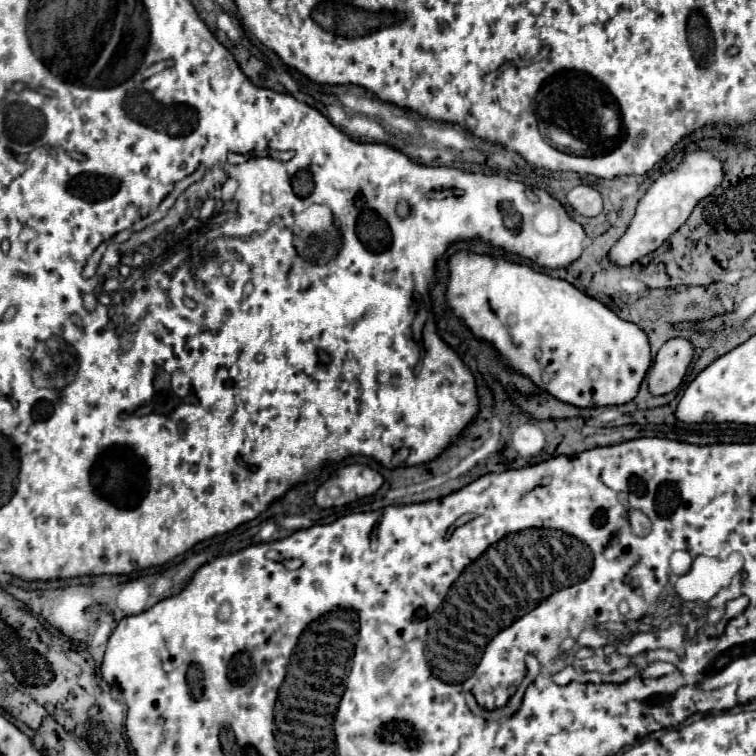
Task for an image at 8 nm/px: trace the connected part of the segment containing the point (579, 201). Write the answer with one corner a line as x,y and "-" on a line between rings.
577,185
567,193
567,203
583,217
595,217
603,211
603,201
597,189
589,185

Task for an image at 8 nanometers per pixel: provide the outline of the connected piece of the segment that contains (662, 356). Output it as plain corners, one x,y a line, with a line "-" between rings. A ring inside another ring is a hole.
687,339
667,341
653,359
653,365
647,371
647,383
651,395
665,395
677,389
687,373
687,367
693,357
693,347

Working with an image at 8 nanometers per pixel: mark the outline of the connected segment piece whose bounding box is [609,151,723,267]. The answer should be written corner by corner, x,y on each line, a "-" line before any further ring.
697,151
689,157
685,157
681,167
677,167
677,169
661,175
657,181
653,181
649,191
639,201
637,213
635,213
629,229
611,247
609,261
615,267
629,267
635,261
639,261
641,257
659,249
667,241
667,237
671,237
687,221
693,207
701,199
705,199
709,193
713,193
713,189
721,183
721,179
723,179
721,161
715,155
711,155
709,151

